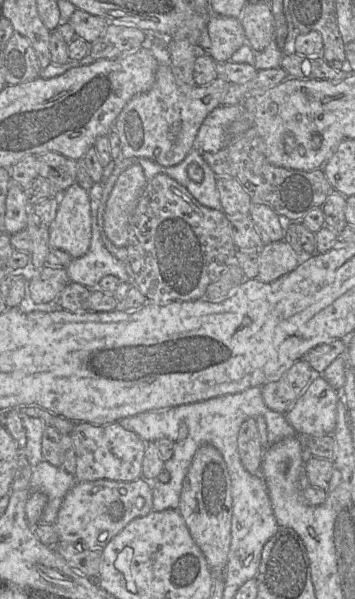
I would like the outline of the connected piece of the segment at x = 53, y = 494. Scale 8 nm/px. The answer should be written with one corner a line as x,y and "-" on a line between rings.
44,460
33,468
30,492
41,492
47,497
40,518
41,524
54,524
65,495
76,482
74,475

